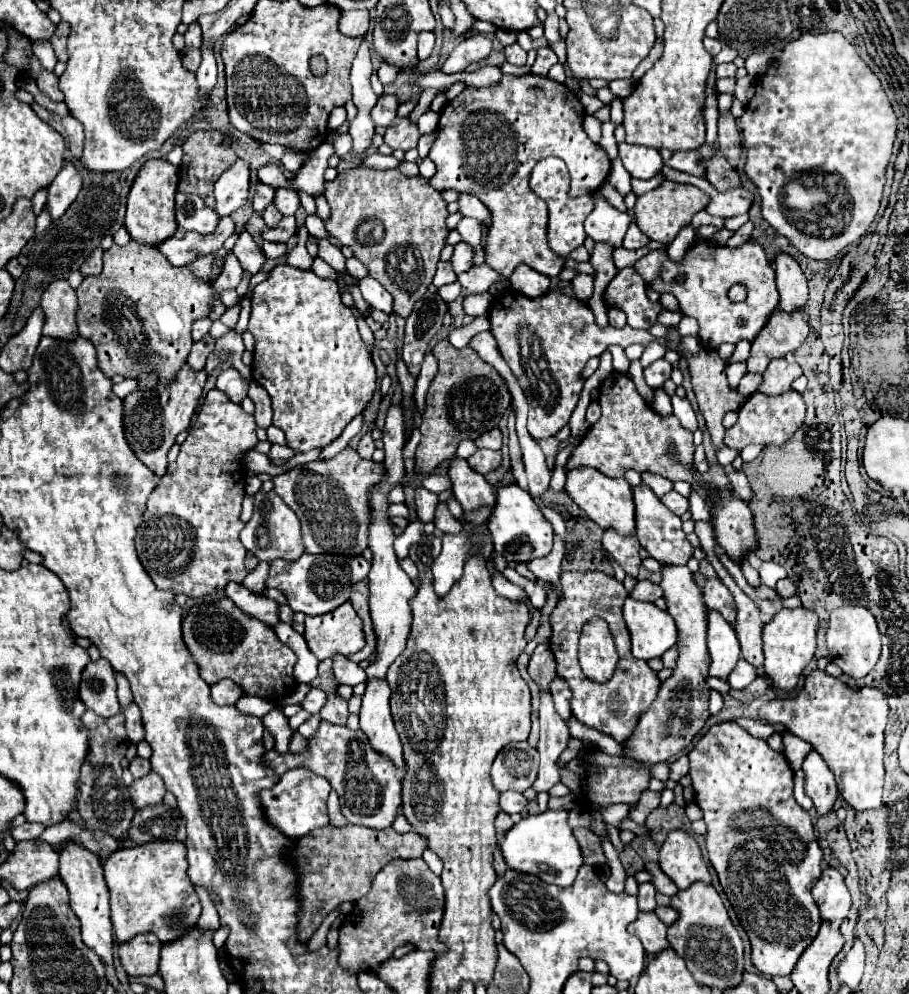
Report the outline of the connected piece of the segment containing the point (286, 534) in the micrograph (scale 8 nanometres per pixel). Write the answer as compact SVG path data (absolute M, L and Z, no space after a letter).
M263 490L255 494L253 504L255 504L253 518L241 530L241 544L247 548L247 552L267 562L277 558L283 558L287 562L297 560L303 554L303 538L301 538L301 524L295 512L277 494L263 492Z

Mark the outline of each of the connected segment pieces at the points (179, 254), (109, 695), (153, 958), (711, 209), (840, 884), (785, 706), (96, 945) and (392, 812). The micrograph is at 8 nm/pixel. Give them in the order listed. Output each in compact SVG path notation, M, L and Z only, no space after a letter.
M225 216L225 218L219 220L213 234L201 236L201 234L193 234L193 232L187 232L187 230L179 228L175 236L165 240L157 248L161 250L163 256L169 258L169 262L173 266L185 266L197 256L217 252L233 232L235 232L235 222L233 222L231 216Z
M105 658L97 662L89 662L81 674L79 698L89 710L95 710L99 716L109 718L119 712L117 702L117 684L113 676L113 668Z
M137 934L127 942L119 944L119 960L127 974L131 976L151 976L157 974L161 942L155 934Z
M687 174L685 184L693 184L699 190L703 190L711 198L707 212L713 216L719 216L719 218L733 218L739 214L747 214L751 204L753 204L753 194L745 188L719 192L707 182L707 178L697 178L697 176L689 176L689 174Z
M835 868L823 870L819 882L813 886L813 898L821 910L821 918L839 928L851 908L851 894Z
M813 670L795 698L773 700L759 708L759 718L783 724L791 734L809 742L835 774L839 794L857 812L879 808L883 792L883 732L887 724L887 694L879 688L849 688L825 670Z
M67 844L59 856L59 878L69 890L73 912L81 920L83 942L93 952L97 952L97 956L103 962L113 964L113 930L111 930L111 918L109 918L109 892L105 886L99 856L77 844Z
M321 720L317 734L309 738L309 744L303 752L277 754L277 750L269 750L265 754L265 762L277 774L285 774L293 768L307 768L313 770L317 776L329 780L331 788L339 796L341 812L349 820L349 824L385 830L393 824L401 806L401 778L397 774L397 768L393 766L393 762L389 762L389 758L377 754L369 746L369 738L363 734L363 730L353 732L347 726L337 726Z

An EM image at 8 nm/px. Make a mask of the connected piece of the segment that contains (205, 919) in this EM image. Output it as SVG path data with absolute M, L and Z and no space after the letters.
M195 886L195 890L197 890L199 900L203 904L203 912L201 912L201 918L199 918L199 924L197 924L199 930L201 932L207 932L207 930L215 932L215 930L219 930L219 914L217 914L217 908L215 908L213 900L209 898L209 892L199 888L199 886Z

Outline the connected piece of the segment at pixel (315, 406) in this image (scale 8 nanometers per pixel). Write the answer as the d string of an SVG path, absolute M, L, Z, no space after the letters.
M277 264L271 276L253 290L253 310L247 330L255 336L253 380L271 396L273 426L285 432L287 446L293 450L307 452L331 444L373 398L377 376L371 348L361 340L353 312L341 304L335 280L319 278L313 270Z

